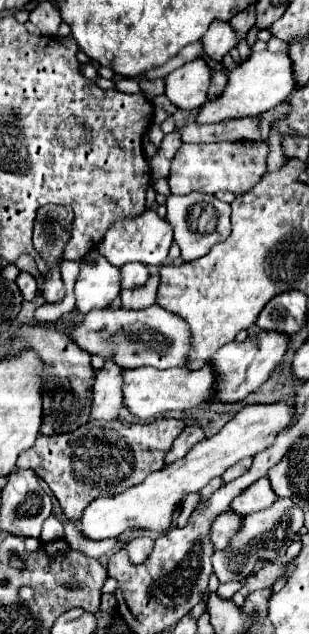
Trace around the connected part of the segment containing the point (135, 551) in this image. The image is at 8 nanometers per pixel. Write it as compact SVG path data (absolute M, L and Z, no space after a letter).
M138 537L138 539L134 539L134 541L128 543L126 551L128 551L132 563L142 563L142 561L148 559L152 547L154 547L154 541L150 537Z

